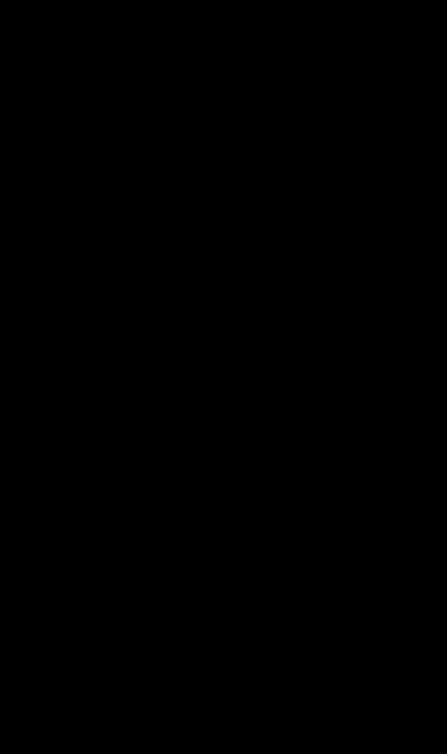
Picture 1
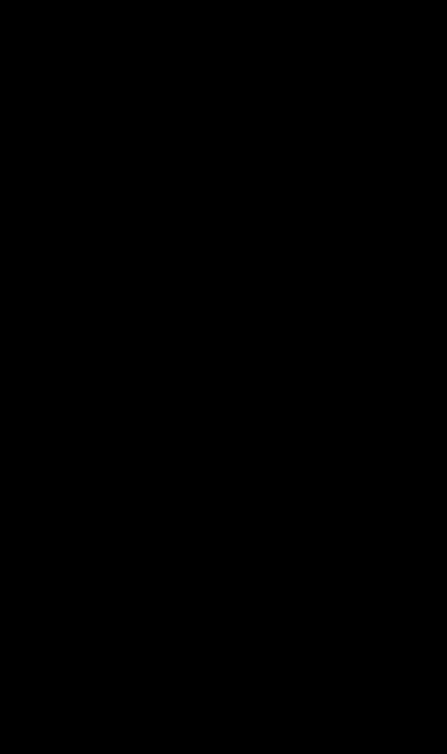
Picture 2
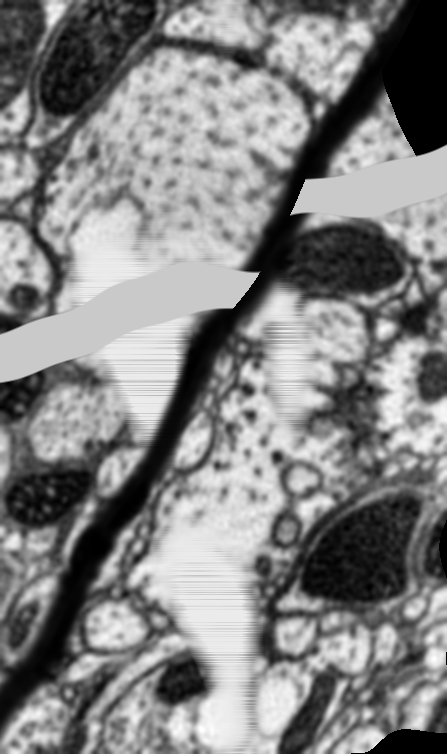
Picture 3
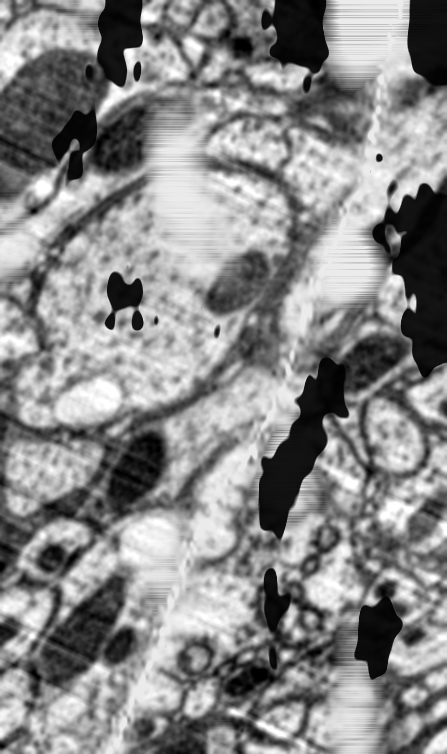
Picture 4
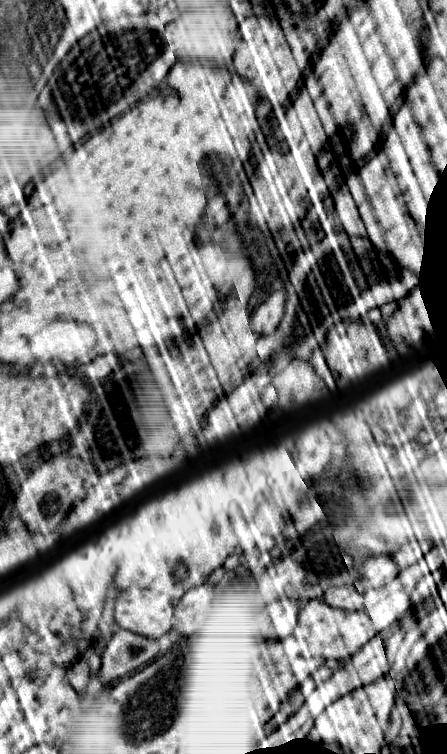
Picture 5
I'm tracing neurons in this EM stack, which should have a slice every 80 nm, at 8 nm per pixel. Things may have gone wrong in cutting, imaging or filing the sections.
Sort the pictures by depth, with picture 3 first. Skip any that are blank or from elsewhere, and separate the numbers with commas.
3, 5, 4

